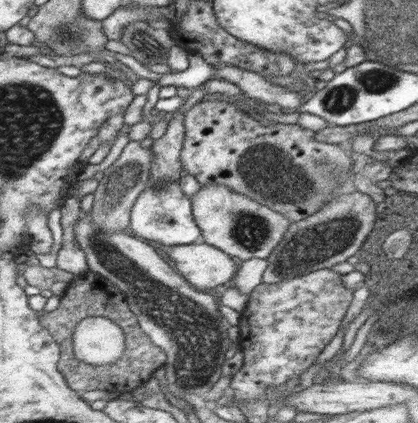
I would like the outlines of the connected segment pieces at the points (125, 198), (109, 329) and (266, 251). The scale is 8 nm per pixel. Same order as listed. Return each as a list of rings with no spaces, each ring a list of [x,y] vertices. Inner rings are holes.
[[[129,141],[119,158],[111,167],[106,168],[103,179],[93,194],[92,218],[94,224],[110,233],[130,230],[130,210],[134,207],[142,191],[147,188],[146,185],[151,179],[149,176],[152,159],[153,150],[151,147],[142,147],[140,141]]]
[[[103,316],[83,318],[75,326],[75,332],[70,340],[73,340],[73,351],[76,359],[93,365],[112,364],[112,360],[121,359],[126,347],[126,337],[122,328]]]
[[[226,185],[200,187],[200,191],[191,199],[191,206],[194,220],[202,233],[201,241],[219,248],[228,256],[243,261],[267,259],[292,224],[283,214],[228,189]]]

